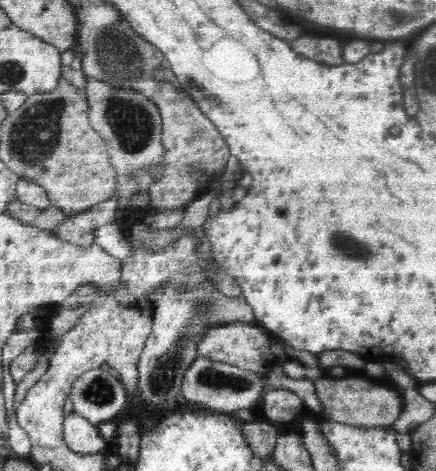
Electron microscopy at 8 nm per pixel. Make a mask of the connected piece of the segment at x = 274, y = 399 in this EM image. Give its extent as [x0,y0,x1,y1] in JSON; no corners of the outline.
[260,389,305,428]

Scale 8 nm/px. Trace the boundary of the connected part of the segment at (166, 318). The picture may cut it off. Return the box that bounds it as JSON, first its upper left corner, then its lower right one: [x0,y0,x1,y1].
[137,224,255,412]

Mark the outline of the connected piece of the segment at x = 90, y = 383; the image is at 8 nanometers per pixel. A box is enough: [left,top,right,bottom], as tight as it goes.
[69,368,129,425]

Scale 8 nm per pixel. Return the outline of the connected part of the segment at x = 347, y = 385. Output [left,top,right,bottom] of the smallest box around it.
[313,378,403,427]

